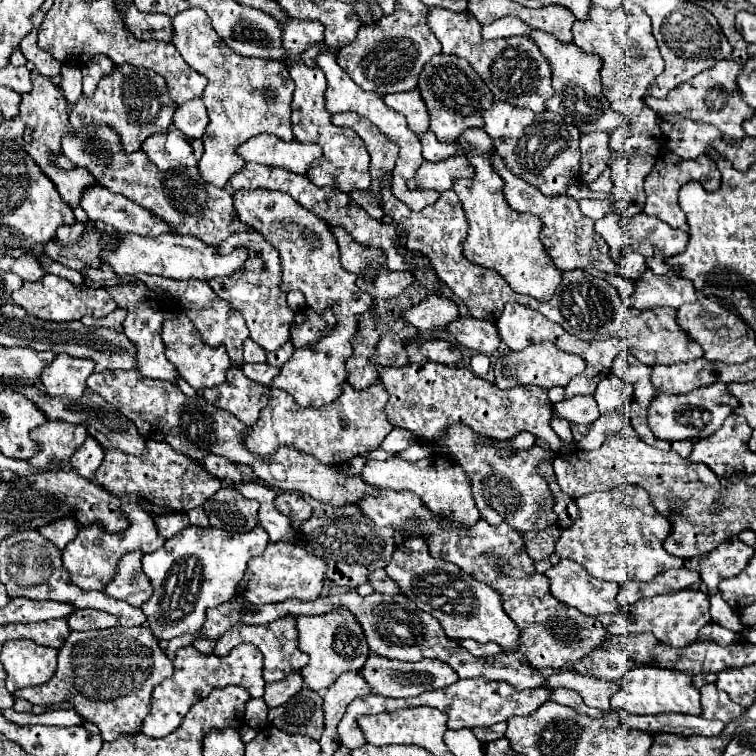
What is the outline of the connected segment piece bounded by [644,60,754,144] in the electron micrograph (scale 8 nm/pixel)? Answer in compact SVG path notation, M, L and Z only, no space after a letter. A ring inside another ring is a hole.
M720 60L706 72L700 72L698 76L690 78L688 82L680 84L678 88L670 90L666 98L652 98L644 96L644 102L656 112L656 114L682 114L692 120L714 124L730 144L740 142L744 138L742 122L754 116L754 110L740 98L736 76L742 72L742 66L734 60Z

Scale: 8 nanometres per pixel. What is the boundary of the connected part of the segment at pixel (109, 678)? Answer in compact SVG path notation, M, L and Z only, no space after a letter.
M114 626L106 630L70 632L58 652L56 674L42 686L22 688L14 692L14 698L24 698L30 704L40 706L52 706L68 700L84 720L100 728L102 738L114 740L120 734L140 732L140 724L150 712L154 686L170 676L172 662L146 626Z

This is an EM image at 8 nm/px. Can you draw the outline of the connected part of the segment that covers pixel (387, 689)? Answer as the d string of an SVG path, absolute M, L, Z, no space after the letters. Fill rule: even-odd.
M370 656L362 668L364 680L370 684L372 692L392 698L406 698L406 696L418 696L426 690L438 690L446 688L448 684L454 684L458 680L458 674L446 663L438 659L420 660L420 662L398 662L388 660L384 656Z

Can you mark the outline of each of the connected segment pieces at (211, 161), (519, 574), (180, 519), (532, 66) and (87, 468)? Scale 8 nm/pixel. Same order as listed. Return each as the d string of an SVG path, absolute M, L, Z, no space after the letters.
M192 8L180 12L172 18L174 28L174 46L186 60L186 64L198 74L208 78L208 86L204 90L204 104L208 108L210 124L202 136L204 140L204 156L202 166L198 162L200 176L218 188L224 188L232 174L240 172L246 164L234 148L238 148L248 138L272 132L282 140L294 140L290 126L290 102L294 92L294 82L290 80L288 68L276 60L262 58L244 58L232 52L226 42L214 32L210 18L206 12Z
M380 490L378 498L362 500L360 510L380 528L392 526L400 530L410 518L418 520L416 534L426 538L430 554L434 558L452 562L464 572L474 574L476 580L490 584L500 594L504 612L520 628L522 638L518 650L530 660L534 668L562 670L568 662L576 662L604 644L608 636L606 628L596 618L580 614L576 608L562 604L550 594L546 576L534 570L534 562L526 552L522 534L510 528L508 524L492 526L480 518L470 528L464 528L460 524L452 528L442 528L442 516L434 516L426 506L422 506L422 500L418 496L414 496L412 492L394 490Z
M172 512L168 516L154 516L154 518L156 518L156 524L158 524L158 532L164 538L170 538L170 536L178 534L180 530L184 530L190 524L188 516L182 514L182 512Z
M430 8L428 26L442 44L442 52L466 58L472 68L482 76L496 100L508 102L518 108L530 108L532 112L544 112L546 100L554 96L552 72L548 60L528 36L512 36L500 40L484 40L480 36L480 22L470 12L450 12L444 8Z
M90 436L82 448L72 456L72 470L84 478L94 478L96 468L104 458L104 448Z

